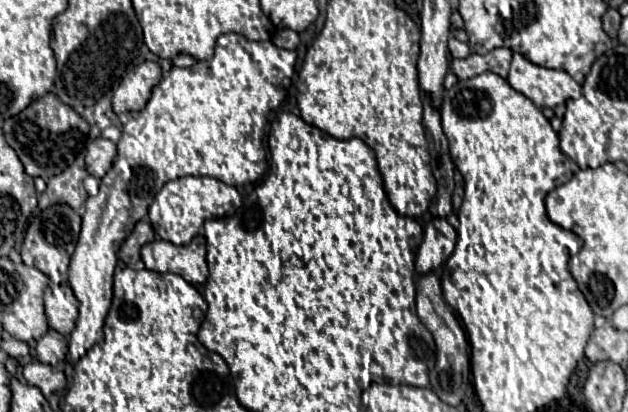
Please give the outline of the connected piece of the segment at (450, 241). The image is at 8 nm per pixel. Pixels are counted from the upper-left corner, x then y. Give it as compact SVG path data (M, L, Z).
M431 218L425 228L425 240L419 246L417 254L417 274L435 272L443 266L443 262L453 254L457 242L455 228L445 218Z

